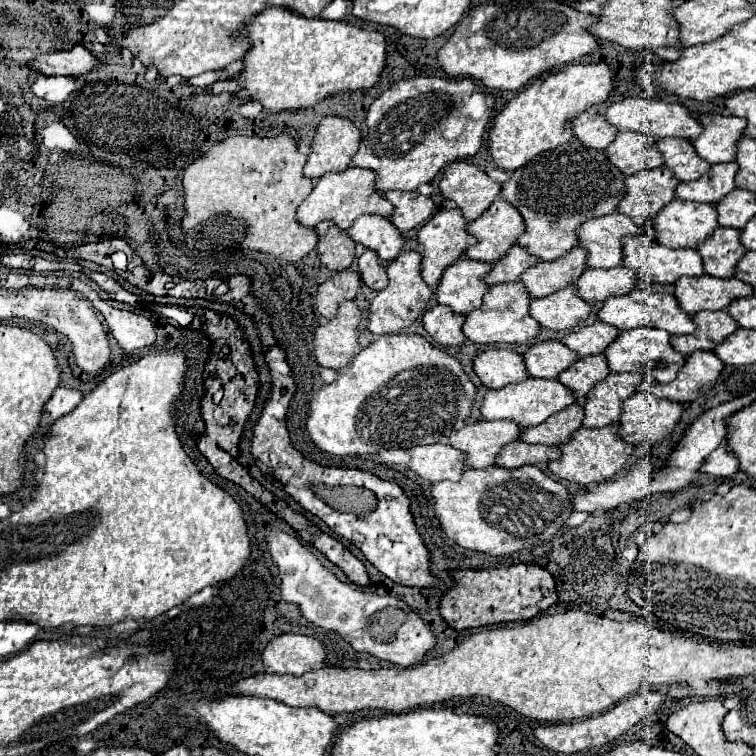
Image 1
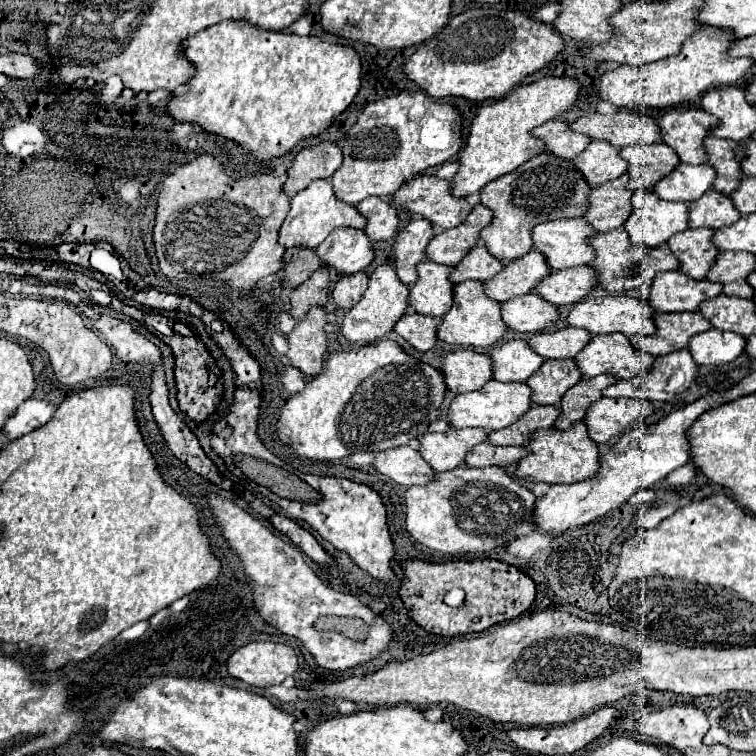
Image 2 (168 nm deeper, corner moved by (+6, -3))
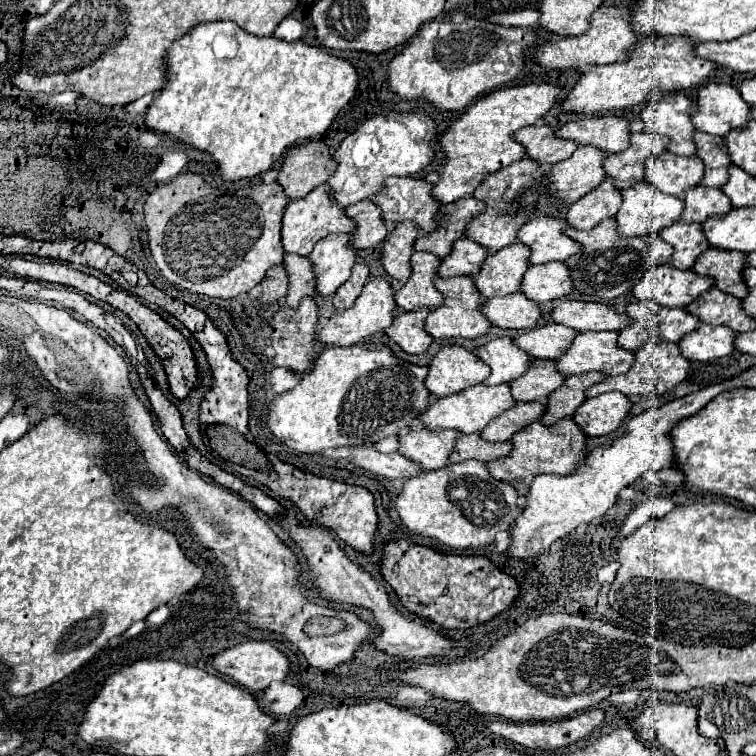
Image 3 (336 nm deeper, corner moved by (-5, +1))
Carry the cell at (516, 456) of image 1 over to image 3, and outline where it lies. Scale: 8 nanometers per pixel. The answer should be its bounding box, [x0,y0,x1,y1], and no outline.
[448,433,510,463]

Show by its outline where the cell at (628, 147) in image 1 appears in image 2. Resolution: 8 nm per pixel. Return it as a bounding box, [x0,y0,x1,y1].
[573,141,627,187]

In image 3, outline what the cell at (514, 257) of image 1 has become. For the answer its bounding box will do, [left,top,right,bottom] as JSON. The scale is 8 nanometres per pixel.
[438,239,486,277]

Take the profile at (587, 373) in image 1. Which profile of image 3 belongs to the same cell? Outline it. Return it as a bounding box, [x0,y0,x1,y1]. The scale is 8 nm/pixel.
[512,359,566,401]

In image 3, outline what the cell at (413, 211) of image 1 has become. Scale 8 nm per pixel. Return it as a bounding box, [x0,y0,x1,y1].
[344,199,388,251]

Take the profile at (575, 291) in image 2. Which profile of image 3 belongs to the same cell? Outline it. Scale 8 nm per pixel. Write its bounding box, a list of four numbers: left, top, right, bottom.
[520,261,572,303]

